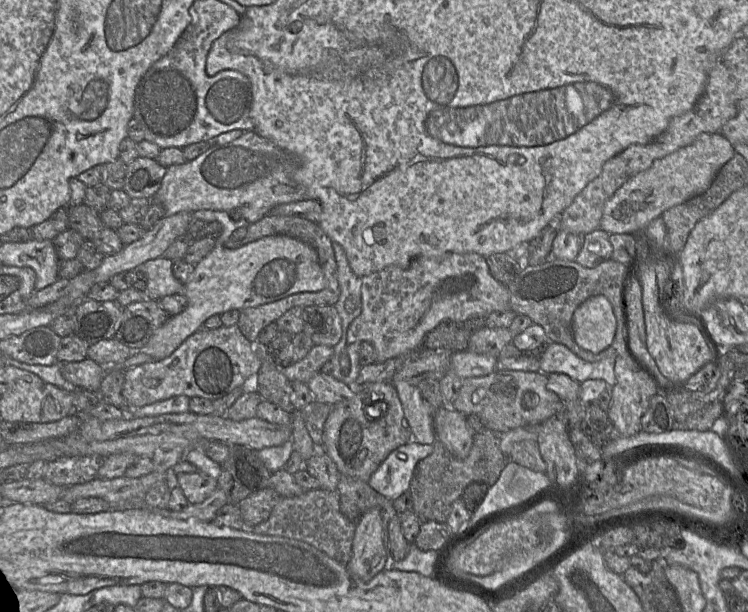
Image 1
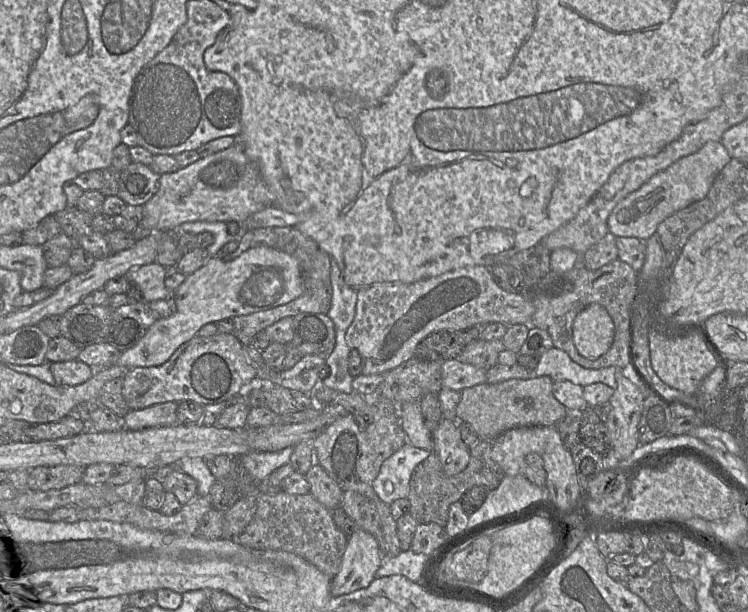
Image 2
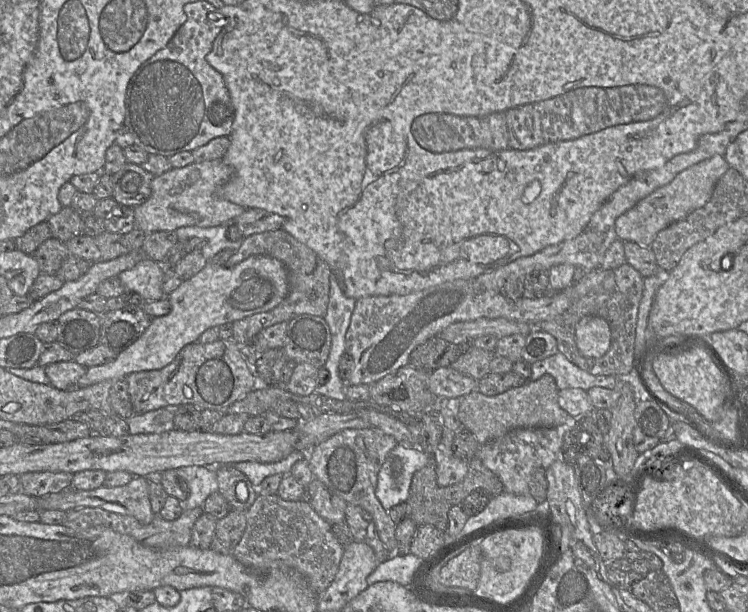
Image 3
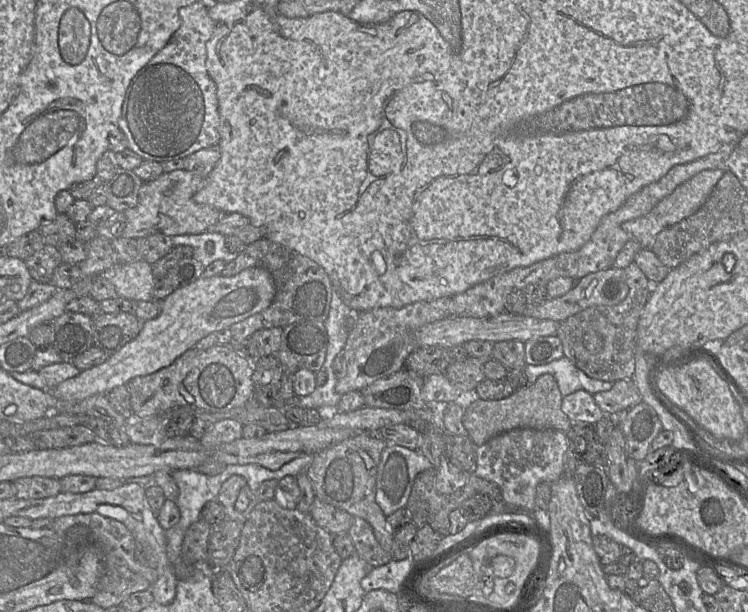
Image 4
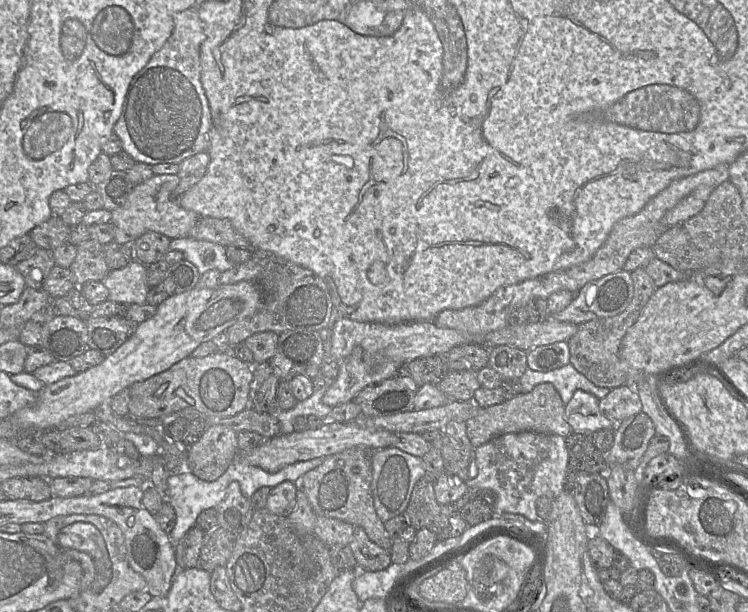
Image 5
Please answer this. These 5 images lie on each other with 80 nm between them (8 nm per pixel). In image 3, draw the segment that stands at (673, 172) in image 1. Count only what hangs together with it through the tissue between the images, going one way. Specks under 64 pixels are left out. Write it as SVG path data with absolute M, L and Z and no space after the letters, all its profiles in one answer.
M715 155L683 170L670 183L658 188L616 219L617 237L650 247L661 230L685 218L710 199L715 185L729 167L724 156Z

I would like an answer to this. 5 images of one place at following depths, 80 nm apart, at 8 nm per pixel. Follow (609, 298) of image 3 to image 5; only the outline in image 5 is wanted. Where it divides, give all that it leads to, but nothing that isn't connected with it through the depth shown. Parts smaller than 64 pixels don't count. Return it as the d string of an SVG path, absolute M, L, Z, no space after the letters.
M644 268L632 271L631 277L634 295L628 307L616 316L590 320L578 325L576 334L567 341L570 350L570 363L578 372L599 387L613 389L626 384L627 374L624 372L624 365L619 358L621 342L657 288Z

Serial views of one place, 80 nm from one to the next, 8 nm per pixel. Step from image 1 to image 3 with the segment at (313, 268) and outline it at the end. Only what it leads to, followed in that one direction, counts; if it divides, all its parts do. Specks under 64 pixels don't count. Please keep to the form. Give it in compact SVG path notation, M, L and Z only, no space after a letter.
M251 256L231 268L208 262L196 275L182 281L177 289L165 296L171 305L167 315L153 318L145 332L120 351L115 359L104 365L88 368L76 387L125 379L134 372L162 369L174 360L183 347L197 342L207 329L271 310L283 301L287 293L286 268L275 258Z

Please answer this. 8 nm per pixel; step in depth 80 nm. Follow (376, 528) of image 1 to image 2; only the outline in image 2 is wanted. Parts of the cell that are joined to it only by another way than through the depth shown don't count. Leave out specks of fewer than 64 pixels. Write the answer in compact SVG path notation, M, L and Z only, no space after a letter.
M356 528L348 537L340 570L332 578L331 595L342 596L368 587L380 566L378 542L370 533Z

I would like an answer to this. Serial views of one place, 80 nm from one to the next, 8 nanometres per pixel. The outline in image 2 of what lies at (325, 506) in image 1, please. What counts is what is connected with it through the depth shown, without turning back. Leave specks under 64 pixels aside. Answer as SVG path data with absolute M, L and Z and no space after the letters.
M281 490L275 494L258 495L253 519L237 537L237 542L250 549L293 553L332 579L340 570L348 537L336 527L333 511L310 493L294 495Z

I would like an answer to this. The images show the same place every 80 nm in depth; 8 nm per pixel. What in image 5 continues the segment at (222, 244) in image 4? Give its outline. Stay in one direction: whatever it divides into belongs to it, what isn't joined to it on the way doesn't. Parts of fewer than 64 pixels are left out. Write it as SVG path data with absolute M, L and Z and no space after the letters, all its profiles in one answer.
M178 238L170 240L169 249L181 251L184 260L195 265L200 275L212 269L225 272L234 267L227 258L225 246L213 242Z

